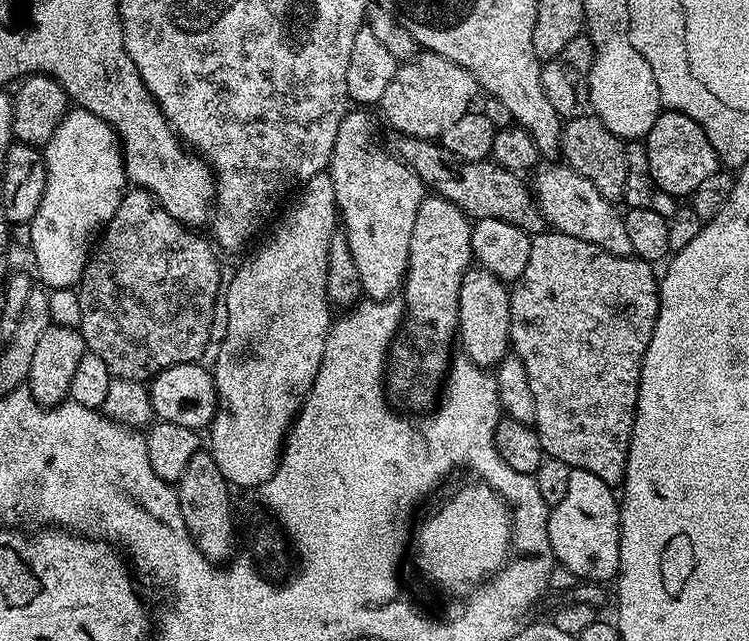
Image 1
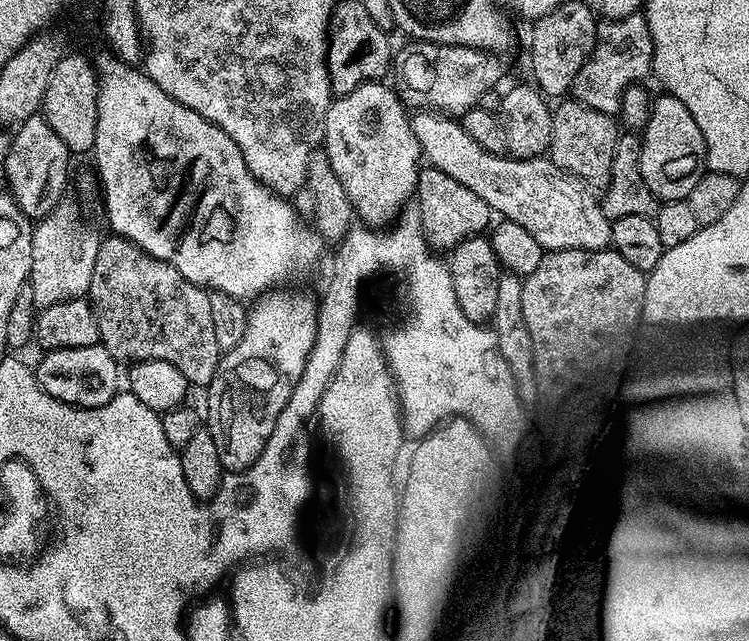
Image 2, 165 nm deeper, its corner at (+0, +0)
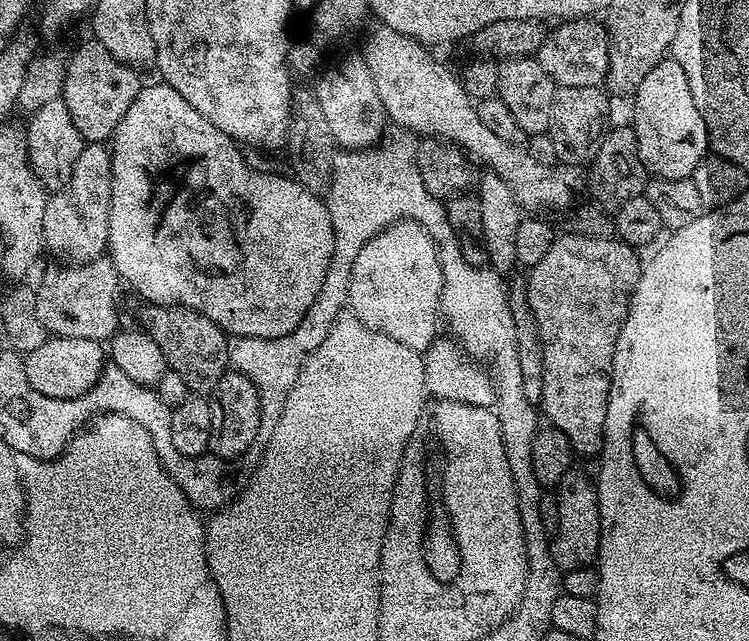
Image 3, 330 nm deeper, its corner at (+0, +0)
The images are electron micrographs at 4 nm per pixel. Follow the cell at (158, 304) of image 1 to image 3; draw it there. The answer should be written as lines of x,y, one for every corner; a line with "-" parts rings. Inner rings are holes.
166,304
163,306
148,306
144,312
142,327
145,332
162,346
162,354
166,358
169,369
177,372
186,382
189,393
211,394
214,386
229,371
228,341
223,328
219,328
210,318
193,308
185,308
182,304

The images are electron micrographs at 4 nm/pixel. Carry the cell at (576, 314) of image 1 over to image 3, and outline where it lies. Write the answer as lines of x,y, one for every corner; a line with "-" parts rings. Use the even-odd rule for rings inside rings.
571,234
572,236
557,235
552,241
550,250
546,250
546,254
542,258
542,262
538,262
527,273
526,283
528,286
528,301
530,302
530,310
534,310
534,318
538,322
538,334
542,338
542,366
544,367
544,377
542,378
542,398
538,405
539,411
542,413
549,425
558,430
562,430
562,434
566,434
566,438
570,438
570,446
573,453
577,457
592,456
599,457
604,450
604,427
606,426
606,406
608,405
608,395
610,394
610,382
612,381
612,363
614,362
614,350
618,342
618,334
622,330
622,326
626,322
626,314
628,307
632,301
634,290
638,286
638,278
642,267
642,256
637,249
625,244
619,238
612,236
582,236
579,234

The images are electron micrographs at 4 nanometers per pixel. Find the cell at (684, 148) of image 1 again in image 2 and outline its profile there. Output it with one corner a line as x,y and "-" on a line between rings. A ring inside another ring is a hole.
663,95
651,101
648,120
640,136
642,178
654,194
670,191
672,184
682,183
687,176
695,177
696,167
706,160
708,150
702,130
698,130
698,122
694,122
694,114
690,114
677,96

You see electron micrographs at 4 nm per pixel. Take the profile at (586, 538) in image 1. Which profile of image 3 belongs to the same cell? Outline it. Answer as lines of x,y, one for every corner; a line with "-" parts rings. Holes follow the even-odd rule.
579,470
567,472
556,485
554,495
558,502
558,530
550,540
554,562
564,572
587,568
600,555
600,507
596,480

